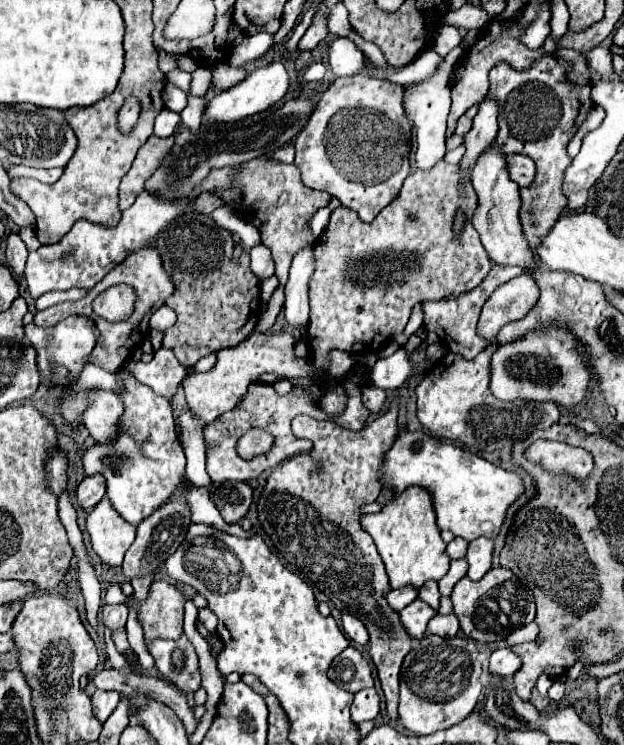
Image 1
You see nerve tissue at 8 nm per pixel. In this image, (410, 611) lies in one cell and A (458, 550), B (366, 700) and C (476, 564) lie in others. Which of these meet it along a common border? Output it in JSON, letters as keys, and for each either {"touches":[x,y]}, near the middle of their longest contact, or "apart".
{"A":"apart","B":"apart","C":"apart"}

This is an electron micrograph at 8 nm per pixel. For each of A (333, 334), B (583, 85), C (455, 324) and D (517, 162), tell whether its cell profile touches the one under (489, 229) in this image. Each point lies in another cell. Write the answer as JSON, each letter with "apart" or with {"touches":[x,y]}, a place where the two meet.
{"A":{"touches":[481,241]},"B":{"touches":[521,226]},"C":{"touches":[508,265]},"D":{"touches":[508,173]}}

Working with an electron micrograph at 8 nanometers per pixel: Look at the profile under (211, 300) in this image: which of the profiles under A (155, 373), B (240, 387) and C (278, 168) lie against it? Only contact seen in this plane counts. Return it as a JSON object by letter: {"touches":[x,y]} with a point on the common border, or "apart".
{"A":{"touches":[175,356]},"B":{"touches":[239,342]},"C":{"touches":[259,320]}}

